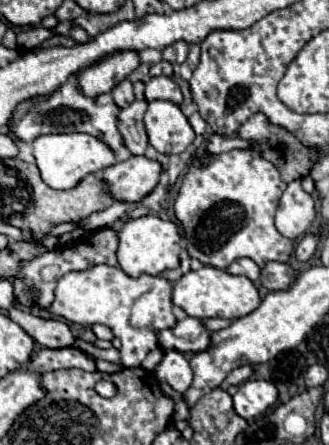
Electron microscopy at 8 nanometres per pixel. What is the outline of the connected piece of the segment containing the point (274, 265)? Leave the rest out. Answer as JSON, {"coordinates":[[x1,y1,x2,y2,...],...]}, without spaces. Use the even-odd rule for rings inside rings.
{"coordinates":[[267,262,261,268,261,284,267,290,281,290,287,288,295,278,295,272,289,264,283,262]]}

